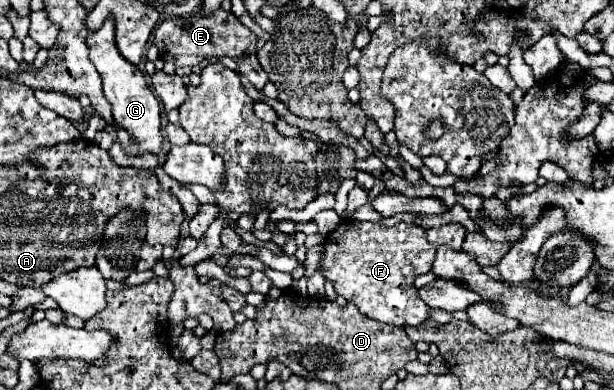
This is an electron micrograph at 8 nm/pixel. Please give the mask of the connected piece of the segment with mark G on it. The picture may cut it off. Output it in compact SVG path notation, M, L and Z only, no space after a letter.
M107 20L99 32L93 32L87 36L89 56L95 64L97 72L103 78L103 92L107 100L111 102L111 114L115 120L115 126L123 132L117 134L123 150L131 156L143 156L147 152L159 154L163 144L163 132L161 132L161 104L147 86L145 74L133 66L131 62L123 60L119 50L115 48L115 24L113 20Z

